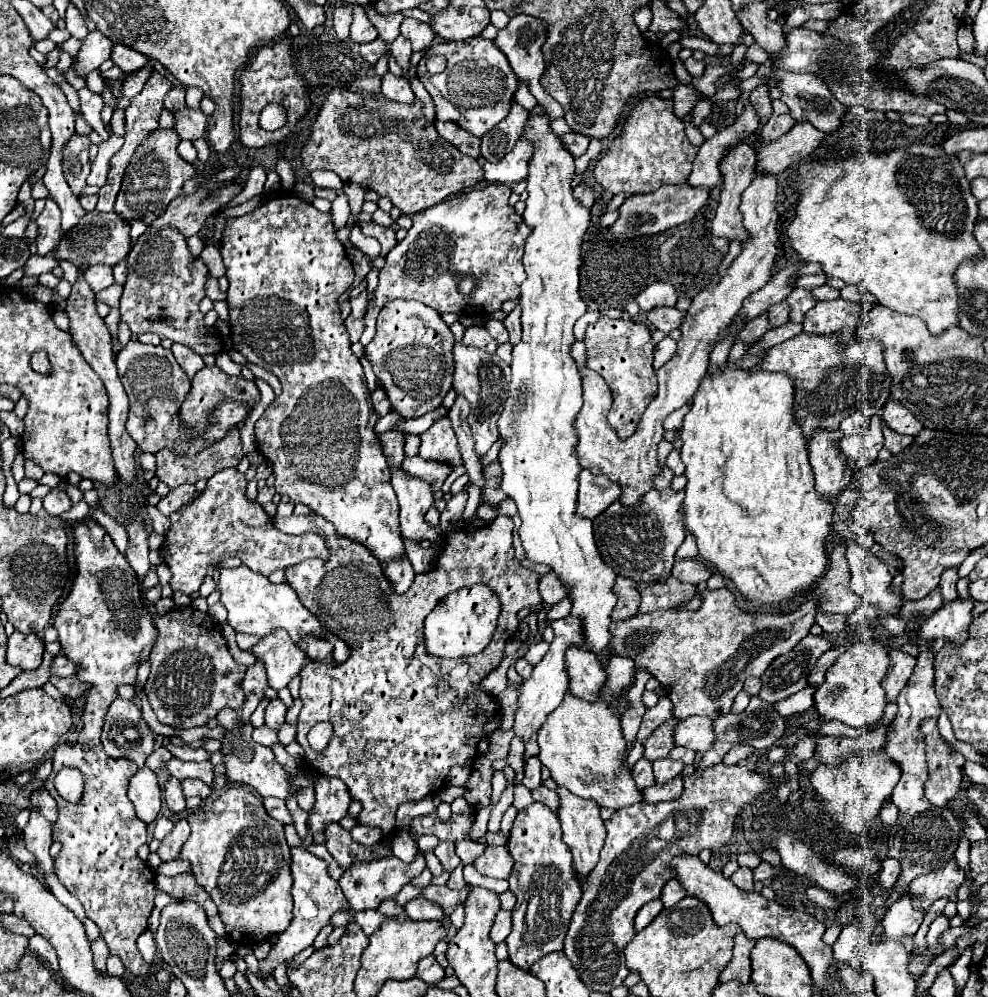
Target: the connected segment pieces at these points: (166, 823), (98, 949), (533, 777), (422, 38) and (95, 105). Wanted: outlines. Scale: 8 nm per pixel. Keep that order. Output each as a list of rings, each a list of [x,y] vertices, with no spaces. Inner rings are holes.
[[[162,817],[157,820],[156,827],[154,829],[154,837],[158,840],[163,840],[174,827],[174,823],[168,818]]]
[[[98,938],[96,942],[92,942],[92,952],[94,952],[94,968],[98,974],[106,974],[106,960],[108,960],[108,948],[102,942],[102,938]]]
[[[538,756],[526,760],[522,784],[524,784],[528,790],[536,790],[536,788],[542,784],[542,780],[540,780],[540,766],[542,766],[542,764],[538,762]]]
[[[404,18],[402,20],[400,34],[412,42],[414,52],[428,50],[432,46],[432,40],[434,40],[434,32],[430,30],[430,26],[420,22],[420,20],[414,20],[414,18]]]
[[[88,86],[80,89],[78,95],[80,98],[80,110],[83,118],[90,124],[94,131],[98,132],[102,139],[107,140],[109,134],[101,119],[101,112],[104,107],[102,97],[90,92]]]

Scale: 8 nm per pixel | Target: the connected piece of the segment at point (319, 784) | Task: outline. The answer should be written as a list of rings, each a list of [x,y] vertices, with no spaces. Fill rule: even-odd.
[[[320,776],[316,780],[316,806],[310,812],[308,824],[312,826],[312,832],[322,832],[326,822],[338,822],[348,814],[352,796],[348,792],[348,786],[330,776]]]

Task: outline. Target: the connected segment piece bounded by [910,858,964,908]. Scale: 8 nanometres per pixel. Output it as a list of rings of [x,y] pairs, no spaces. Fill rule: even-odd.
[[[952,858],[948,864],[940,866],[934,872],[920,874],[910,882],[910,894],[914,896],[914,904],[920,908],[930,908],[934,900],[942,896],[956,898],[958,886],[964,882],[964,872],[958,868]]]

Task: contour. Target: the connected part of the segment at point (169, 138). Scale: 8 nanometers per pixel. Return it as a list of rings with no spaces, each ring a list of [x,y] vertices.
[[[156,128],[142,140],[138,150],[130,158],[130,164],[122,178],[122,188],[116,198],[116,212],[122,218],[134,218],[142,220],[144,224],[152,224],[166,210],[166,206],[180,194],[182,184],[196,176],[194,166],[178,156],[178,144],[180,136],[176,134],[176,130],[162,128]]]

